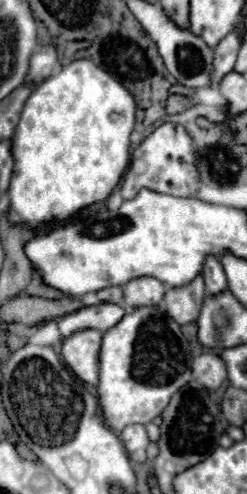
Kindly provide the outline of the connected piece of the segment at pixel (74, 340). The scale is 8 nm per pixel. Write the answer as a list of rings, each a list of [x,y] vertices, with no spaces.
[[[82,329],[62,341],[62,359],[88,385],[98,383],[98,351],[102,333],[98,329]]]

